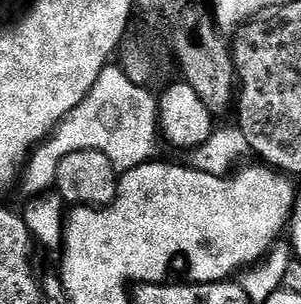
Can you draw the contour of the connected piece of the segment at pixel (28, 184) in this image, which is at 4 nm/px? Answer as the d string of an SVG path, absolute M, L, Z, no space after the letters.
M120 66L105 67L103 73L99 73L99 81L95 81L91 93L79 101L71 114L53 130L53 134L30 155L20 176L19 187L27 194L37 196L26 205L25 211L20 212L20 216L38 248L46 247L57 253L65 242L67 204L56 193L41 194L56 184L59 164L63 162L63 157L67 157L67 153L95 149L108 157L119 173L135 169L156 156L153 154L157 151L157 139L159 143L159 99L151 92L149 87L135 85L135 81L131 81L131 77L127 77Z

